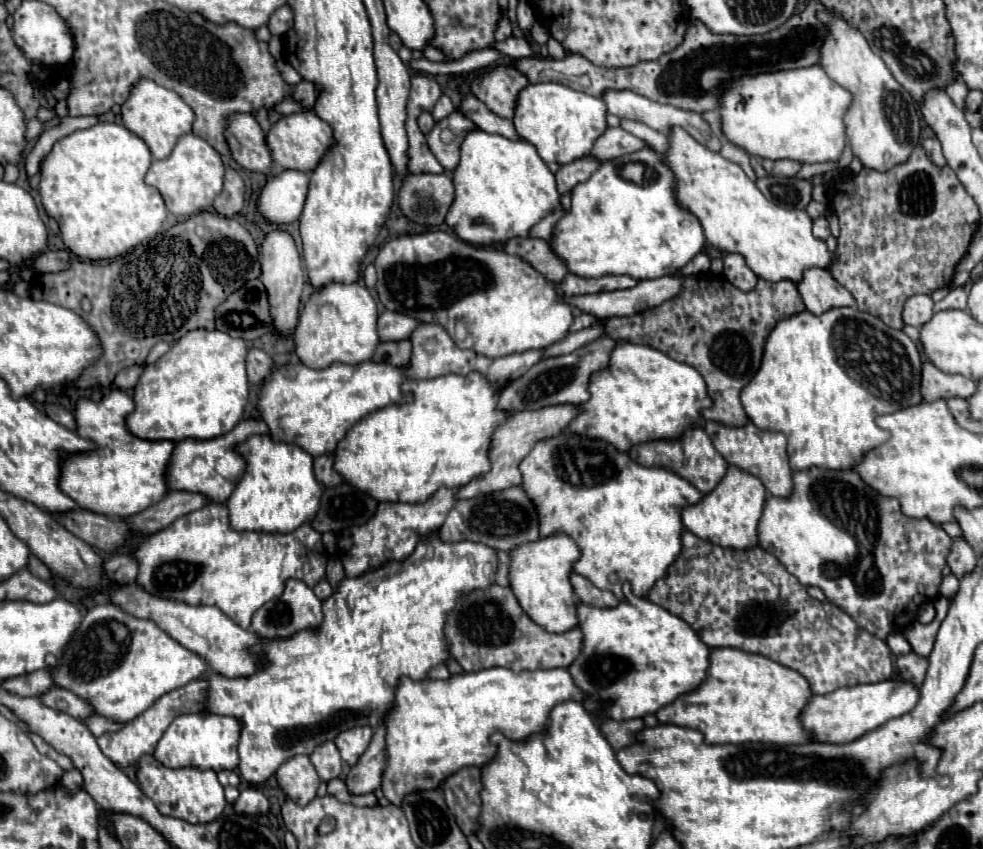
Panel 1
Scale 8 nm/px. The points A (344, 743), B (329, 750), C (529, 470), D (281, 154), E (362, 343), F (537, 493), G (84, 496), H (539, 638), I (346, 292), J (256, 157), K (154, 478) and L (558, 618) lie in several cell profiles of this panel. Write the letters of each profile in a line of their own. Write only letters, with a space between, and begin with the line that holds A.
A
B
C F
D
E I
G K
H
J
L

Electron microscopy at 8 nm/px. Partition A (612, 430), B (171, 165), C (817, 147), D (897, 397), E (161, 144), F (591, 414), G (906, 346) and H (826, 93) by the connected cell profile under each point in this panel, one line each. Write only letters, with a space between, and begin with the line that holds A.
A F
B
C H
D G
E

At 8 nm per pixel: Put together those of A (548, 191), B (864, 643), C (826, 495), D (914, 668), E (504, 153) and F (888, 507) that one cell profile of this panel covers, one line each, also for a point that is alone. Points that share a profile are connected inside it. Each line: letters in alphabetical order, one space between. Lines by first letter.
A E
B
C F
D

